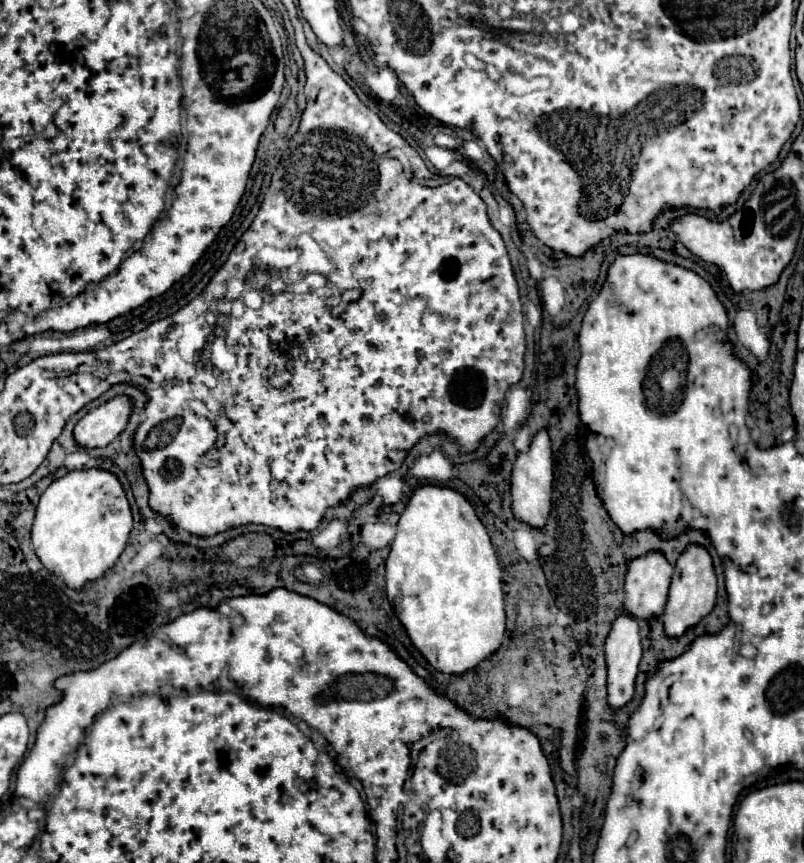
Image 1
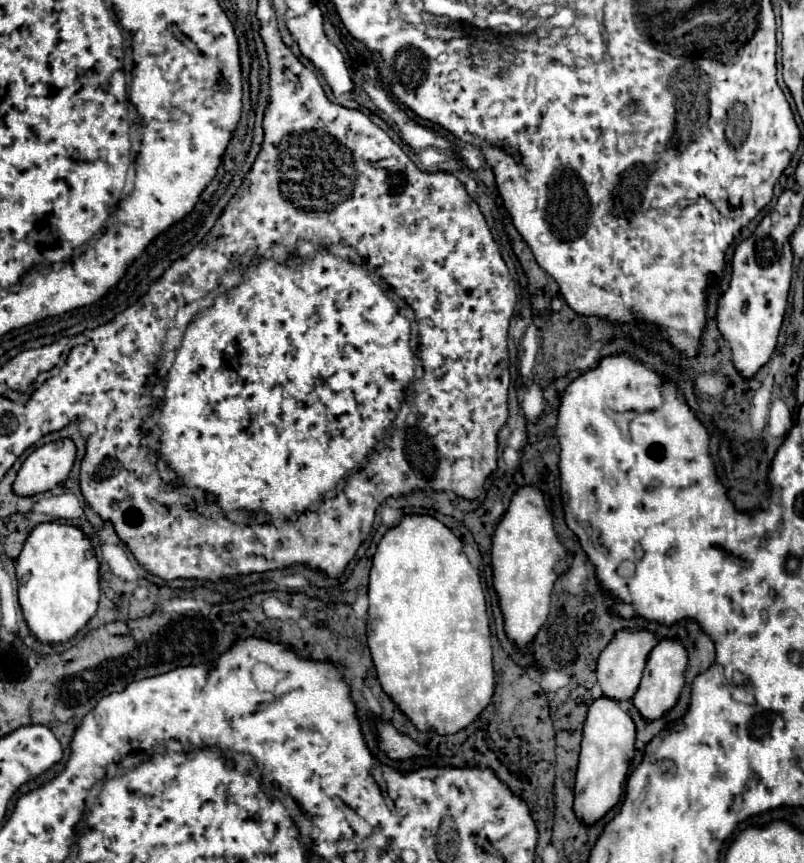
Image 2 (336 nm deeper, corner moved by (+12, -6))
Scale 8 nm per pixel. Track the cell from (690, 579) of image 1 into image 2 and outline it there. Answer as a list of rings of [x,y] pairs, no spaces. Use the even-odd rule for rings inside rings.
[[[664,638],[652,648],[652,652],[648,654],[648,660],[646,660],[642,682],[640,682],[640,686],[638,686],[638,690],[636,690],[634,698],[632,698],[634,706],[640,710],[640,714],[646,720],[660,718],[666,710],[670,710],[676,704],[676,700],[680,696],[680,690],[684,686],[686,666],[688,666],[688,652],[686,652],[682,640]]]

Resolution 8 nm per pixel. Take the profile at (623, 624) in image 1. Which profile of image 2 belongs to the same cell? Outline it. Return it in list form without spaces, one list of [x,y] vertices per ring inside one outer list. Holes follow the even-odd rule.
[[[600,696],[590,704],[584,724],[582,752],[574,786],[576,794],[574,812],[582,822],[594,824],[620,800],[630,760],[634,756],[634,738],[636,738],[636,724],[616,698]]]

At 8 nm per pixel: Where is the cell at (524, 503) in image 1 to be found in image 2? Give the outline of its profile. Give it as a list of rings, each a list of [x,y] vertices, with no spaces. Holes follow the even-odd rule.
[[[530,484],[518,488],[492,536],[494,588],[500,596],[500,608],[510,640],[522,646],[532,642],[534,634],[548,618],[554,580],[566,572],[570,564],[572,554],[556,538],[552,514],[544,504],[542,492]]]

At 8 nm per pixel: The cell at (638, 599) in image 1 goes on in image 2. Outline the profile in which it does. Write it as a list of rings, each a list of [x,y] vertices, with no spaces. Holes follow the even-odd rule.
[[[622,628],[614,634],[614,638],[608,642],[608,646],[598,656],[598,684],[602,688],[602,694],[612,694],[612,698],[620,698],[620,702],[634,696],[638,690],[638,684],[642,680],[642,670],[646,664],[646,656],[656,646],[656,634],[644,628]]]

